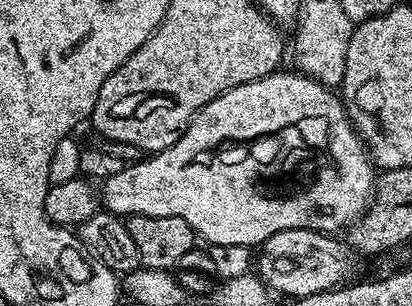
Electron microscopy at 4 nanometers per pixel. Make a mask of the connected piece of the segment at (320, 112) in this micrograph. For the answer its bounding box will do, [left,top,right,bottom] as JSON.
[102,71,377,247]

